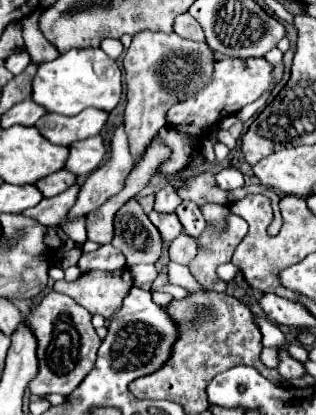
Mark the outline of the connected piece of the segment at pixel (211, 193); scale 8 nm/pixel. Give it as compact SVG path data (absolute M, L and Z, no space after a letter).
M202 170L194 176L188 176L184 180L184 186L180 186L178 190L178 196L182 200L190 200L190 202L196 202L198 206L206 204L206 202L214 202L214 204L232 204L240 198L244 198L246 194L254 194L254 192L260 192L260 194L266 194L270 200L272 200L272 208L274 208L274 214L276 218L272 220L272 224L268 226L268 234L270 236L276 236L282 228L282 216L280 216L280 210L278 210L278 202L280 202L280 196L266 188L266 186L244 186L242 190L236 190L236 192L226 192L222 190L218 184L216 184L216 178L210 170Z

